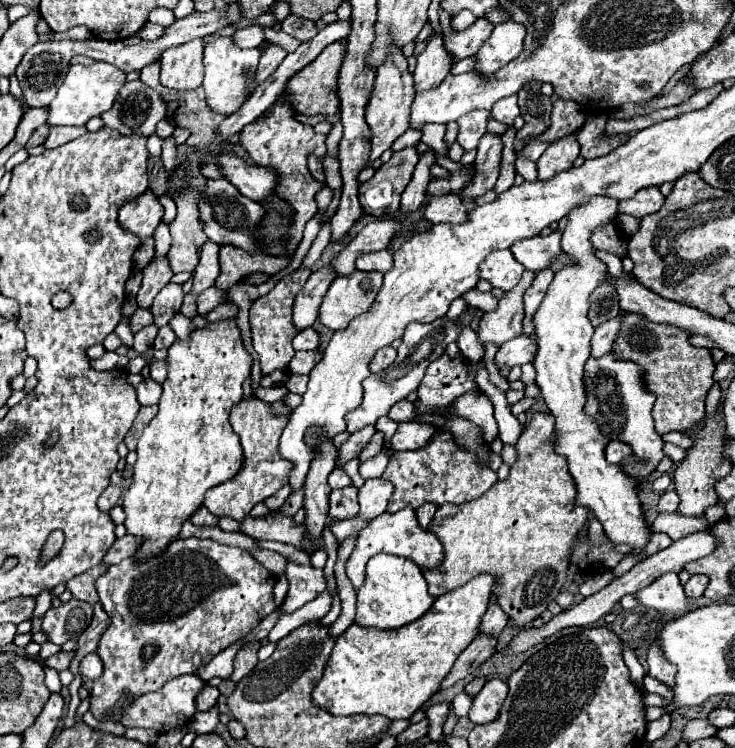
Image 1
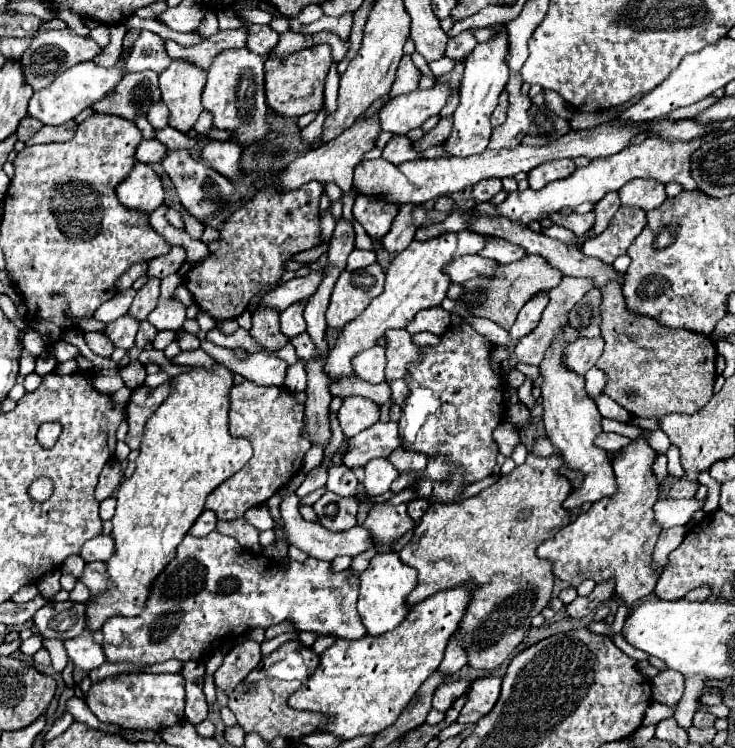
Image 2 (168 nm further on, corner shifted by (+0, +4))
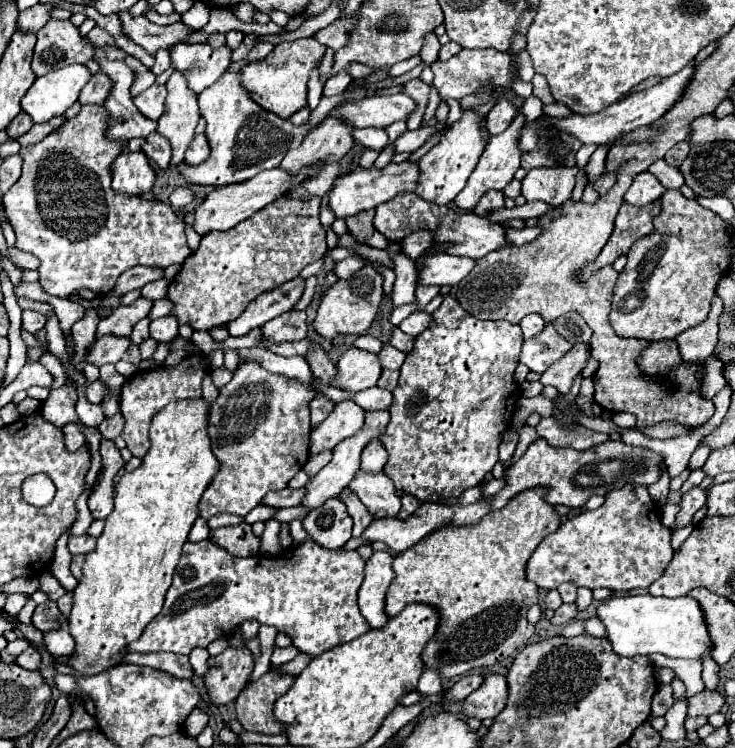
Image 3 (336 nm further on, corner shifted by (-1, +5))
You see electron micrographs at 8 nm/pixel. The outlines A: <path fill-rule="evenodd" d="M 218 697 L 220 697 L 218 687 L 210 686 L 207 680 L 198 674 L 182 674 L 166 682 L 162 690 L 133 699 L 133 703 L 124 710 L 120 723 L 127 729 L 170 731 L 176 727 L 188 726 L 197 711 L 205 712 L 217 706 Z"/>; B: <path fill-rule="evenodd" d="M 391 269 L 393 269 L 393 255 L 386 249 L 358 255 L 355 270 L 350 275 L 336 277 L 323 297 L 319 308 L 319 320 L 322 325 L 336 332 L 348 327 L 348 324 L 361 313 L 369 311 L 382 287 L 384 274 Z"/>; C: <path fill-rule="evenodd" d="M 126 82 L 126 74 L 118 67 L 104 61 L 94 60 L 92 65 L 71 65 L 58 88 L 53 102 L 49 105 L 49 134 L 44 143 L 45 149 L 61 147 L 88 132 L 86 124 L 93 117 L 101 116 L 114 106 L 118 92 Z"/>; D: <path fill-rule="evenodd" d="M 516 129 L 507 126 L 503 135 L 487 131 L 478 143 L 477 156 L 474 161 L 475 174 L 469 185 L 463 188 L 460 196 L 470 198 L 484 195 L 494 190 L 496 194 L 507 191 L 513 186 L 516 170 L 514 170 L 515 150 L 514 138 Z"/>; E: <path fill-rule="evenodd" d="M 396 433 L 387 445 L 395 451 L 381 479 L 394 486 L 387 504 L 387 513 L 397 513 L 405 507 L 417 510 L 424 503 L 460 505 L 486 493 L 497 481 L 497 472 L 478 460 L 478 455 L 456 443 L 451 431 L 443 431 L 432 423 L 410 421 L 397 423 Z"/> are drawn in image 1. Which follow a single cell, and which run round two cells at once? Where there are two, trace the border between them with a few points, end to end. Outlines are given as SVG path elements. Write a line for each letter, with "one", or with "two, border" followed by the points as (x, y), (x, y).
A: two, border (207, 684), (197, 695), (197, 710)
B: two, border (355, 269), (374, 270), (383, 274)
C: two, border (50, 126), (68, 125), (85, 126)
D: two, border (501, 136), (502, 152), (498, 176), (493, 189)
E: two, border (440, 429), (423, 446), (397, 450), (395, 452)

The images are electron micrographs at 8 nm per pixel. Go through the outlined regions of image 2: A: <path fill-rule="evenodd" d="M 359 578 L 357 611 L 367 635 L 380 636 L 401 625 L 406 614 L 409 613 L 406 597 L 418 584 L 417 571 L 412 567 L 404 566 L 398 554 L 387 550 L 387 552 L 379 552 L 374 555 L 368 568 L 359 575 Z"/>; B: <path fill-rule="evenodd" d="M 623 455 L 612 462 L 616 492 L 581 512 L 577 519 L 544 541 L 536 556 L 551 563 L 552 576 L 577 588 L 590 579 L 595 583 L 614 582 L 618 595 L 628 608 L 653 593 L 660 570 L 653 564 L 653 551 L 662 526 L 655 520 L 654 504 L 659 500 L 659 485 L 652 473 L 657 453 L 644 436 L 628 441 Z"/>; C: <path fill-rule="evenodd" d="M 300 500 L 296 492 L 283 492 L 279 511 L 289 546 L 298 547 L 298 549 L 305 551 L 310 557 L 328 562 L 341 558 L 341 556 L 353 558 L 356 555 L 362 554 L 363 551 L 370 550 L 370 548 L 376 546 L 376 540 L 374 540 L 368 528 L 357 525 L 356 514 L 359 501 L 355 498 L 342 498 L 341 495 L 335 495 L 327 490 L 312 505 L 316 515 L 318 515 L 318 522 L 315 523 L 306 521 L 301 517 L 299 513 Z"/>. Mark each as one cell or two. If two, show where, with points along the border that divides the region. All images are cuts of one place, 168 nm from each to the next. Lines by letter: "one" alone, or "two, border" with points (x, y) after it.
A: one
B: one
C: two, border (316, 522), (335, 533), (357, 525)

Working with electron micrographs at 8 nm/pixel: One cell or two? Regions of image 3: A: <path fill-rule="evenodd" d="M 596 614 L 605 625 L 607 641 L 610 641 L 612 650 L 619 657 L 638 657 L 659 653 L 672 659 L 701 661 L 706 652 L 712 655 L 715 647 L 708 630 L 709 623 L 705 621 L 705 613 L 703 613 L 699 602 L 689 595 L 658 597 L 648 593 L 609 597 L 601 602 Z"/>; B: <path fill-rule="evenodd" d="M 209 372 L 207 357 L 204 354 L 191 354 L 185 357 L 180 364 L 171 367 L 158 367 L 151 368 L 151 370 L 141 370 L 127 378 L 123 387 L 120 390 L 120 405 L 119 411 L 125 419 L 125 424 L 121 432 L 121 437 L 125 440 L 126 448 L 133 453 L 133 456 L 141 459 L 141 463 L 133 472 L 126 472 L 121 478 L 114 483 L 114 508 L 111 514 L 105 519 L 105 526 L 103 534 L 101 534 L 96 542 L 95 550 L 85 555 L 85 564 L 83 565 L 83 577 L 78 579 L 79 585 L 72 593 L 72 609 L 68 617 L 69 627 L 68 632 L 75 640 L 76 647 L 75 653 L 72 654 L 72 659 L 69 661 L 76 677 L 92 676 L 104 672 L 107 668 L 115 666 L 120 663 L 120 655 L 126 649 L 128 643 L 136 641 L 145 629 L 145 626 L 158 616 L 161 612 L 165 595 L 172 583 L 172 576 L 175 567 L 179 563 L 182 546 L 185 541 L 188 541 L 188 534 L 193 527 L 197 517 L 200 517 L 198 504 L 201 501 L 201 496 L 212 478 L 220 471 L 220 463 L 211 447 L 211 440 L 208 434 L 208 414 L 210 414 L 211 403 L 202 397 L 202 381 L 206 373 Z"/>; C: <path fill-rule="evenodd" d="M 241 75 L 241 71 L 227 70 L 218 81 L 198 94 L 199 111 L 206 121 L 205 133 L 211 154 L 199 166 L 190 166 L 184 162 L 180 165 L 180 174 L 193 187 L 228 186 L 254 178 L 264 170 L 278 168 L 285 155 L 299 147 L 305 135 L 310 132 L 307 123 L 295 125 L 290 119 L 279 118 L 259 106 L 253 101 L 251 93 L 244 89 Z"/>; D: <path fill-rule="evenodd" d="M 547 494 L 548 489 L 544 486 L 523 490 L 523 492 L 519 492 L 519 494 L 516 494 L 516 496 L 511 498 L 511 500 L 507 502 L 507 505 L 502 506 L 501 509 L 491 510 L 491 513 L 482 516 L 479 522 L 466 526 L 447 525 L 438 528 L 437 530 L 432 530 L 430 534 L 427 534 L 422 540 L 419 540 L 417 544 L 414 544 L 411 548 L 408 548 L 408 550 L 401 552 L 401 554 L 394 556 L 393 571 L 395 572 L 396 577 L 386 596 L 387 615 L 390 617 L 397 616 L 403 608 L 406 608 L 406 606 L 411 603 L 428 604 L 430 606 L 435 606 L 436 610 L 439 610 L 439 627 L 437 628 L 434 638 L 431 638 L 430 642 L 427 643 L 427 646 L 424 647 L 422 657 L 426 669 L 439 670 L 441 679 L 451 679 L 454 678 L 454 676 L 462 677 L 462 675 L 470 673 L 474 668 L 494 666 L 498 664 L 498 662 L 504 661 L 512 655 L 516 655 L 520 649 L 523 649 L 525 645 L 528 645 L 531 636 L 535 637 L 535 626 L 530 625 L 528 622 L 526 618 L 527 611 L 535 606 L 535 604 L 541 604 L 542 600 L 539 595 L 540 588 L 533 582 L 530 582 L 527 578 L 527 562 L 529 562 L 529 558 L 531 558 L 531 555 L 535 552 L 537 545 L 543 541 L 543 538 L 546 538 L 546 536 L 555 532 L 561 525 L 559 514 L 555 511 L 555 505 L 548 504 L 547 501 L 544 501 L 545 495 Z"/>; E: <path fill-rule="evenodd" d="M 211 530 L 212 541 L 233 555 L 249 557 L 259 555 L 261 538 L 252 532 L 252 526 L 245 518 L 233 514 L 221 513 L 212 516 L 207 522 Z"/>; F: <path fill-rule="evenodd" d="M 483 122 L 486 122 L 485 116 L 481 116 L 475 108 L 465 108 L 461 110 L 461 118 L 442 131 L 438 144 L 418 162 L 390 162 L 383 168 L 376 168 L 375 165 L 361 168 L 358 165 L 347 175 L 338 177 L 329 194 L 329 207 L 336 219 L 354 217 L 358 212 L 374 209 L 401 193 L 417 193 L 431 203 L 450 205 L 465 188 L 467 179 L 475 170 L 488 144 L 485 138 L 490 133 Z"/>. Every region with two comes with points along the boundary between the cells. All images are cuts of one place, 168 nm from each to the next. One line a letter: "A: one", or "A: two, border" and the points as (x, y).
A: one
B: two, border (201, 397), (171, 400), (150, 420), (148, 429), (149, 447), (141, 460)
C: one
D: one
E: two, border (244, 521), (236, 525), (218, 527), (211, 531)
F: two, border (418, 162), (419, 178), (414, 190), (415, 192)

